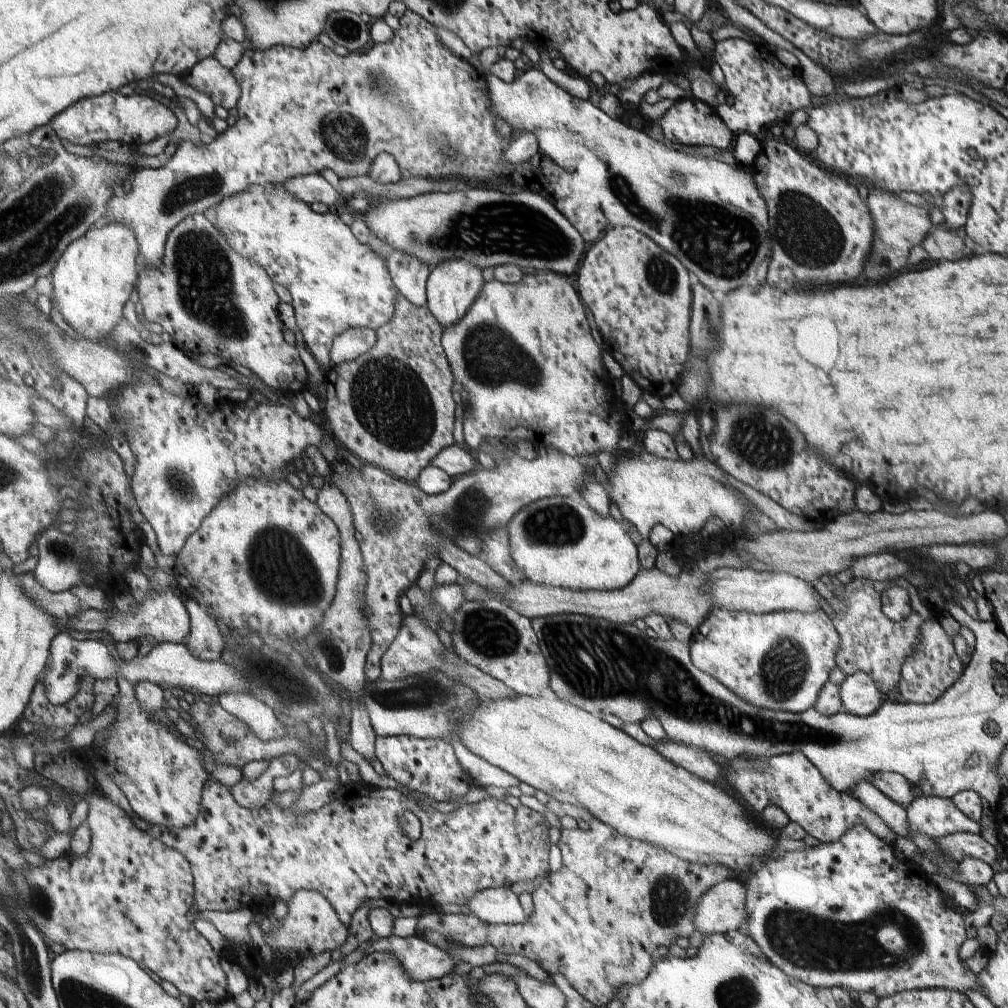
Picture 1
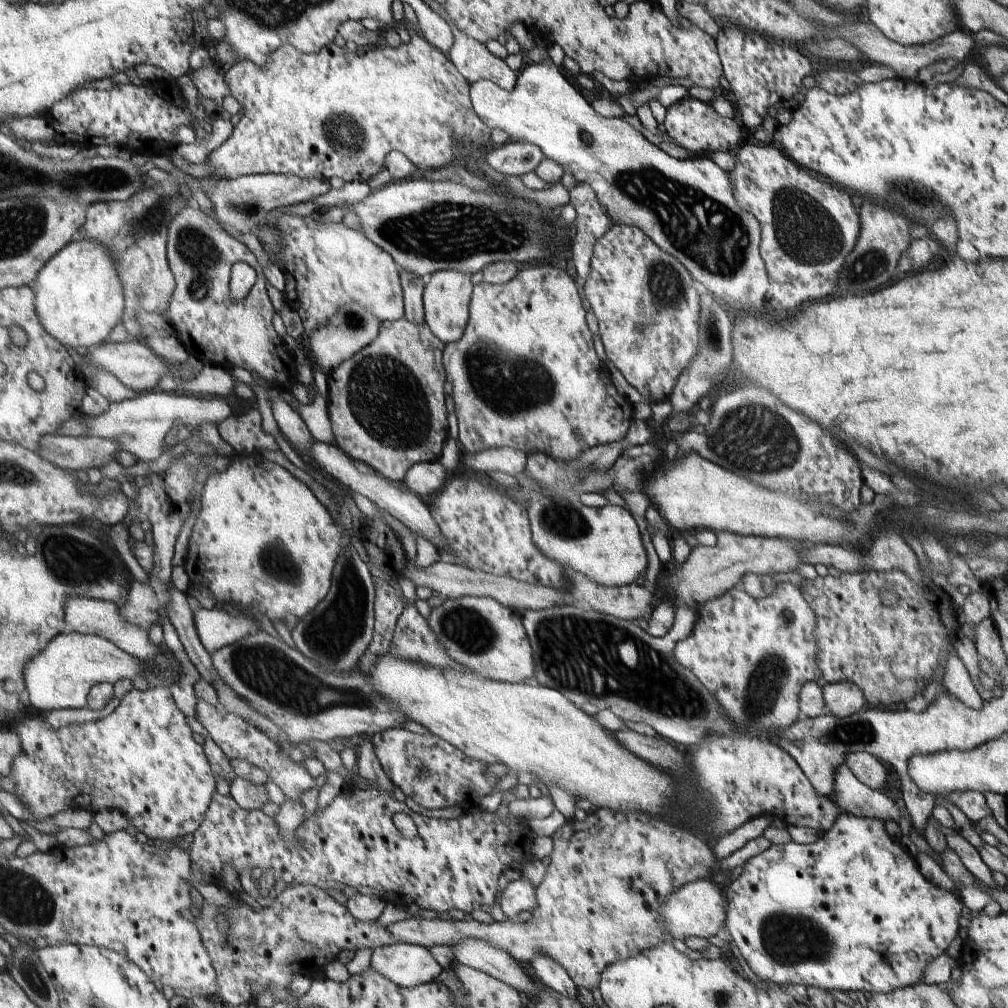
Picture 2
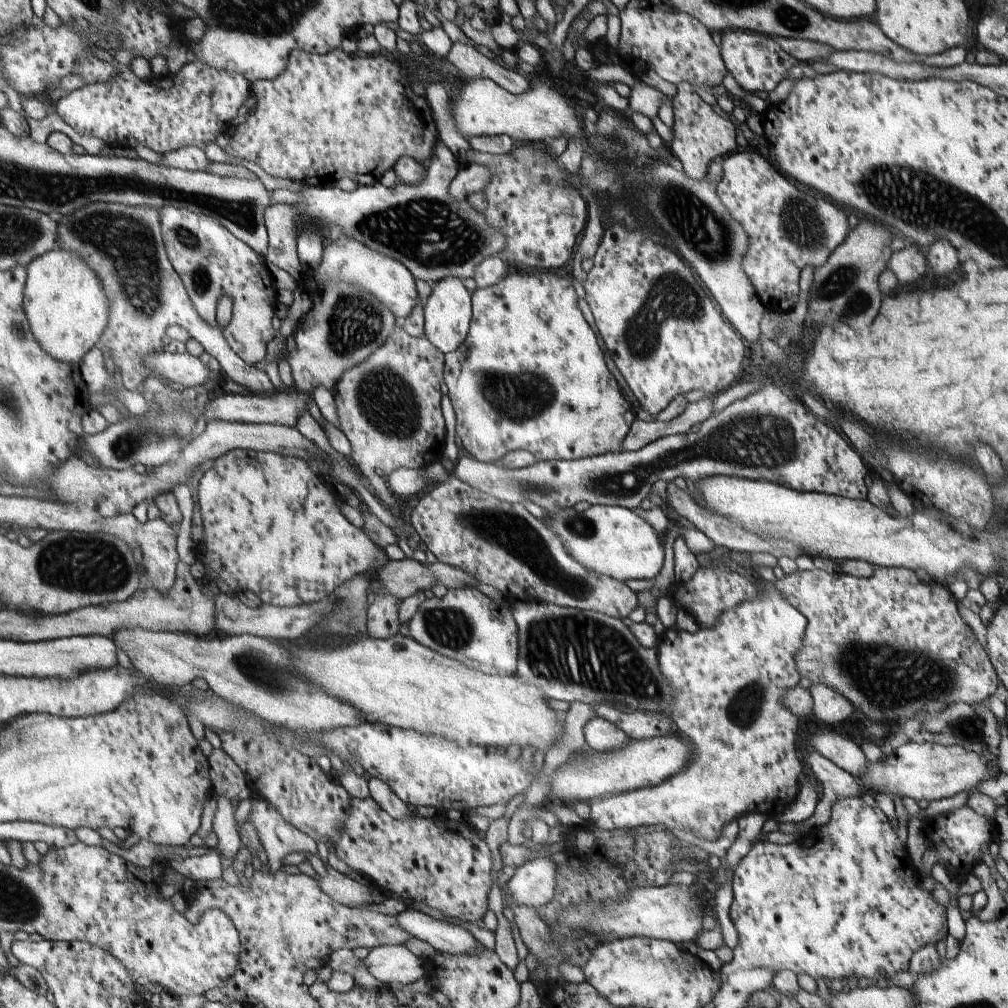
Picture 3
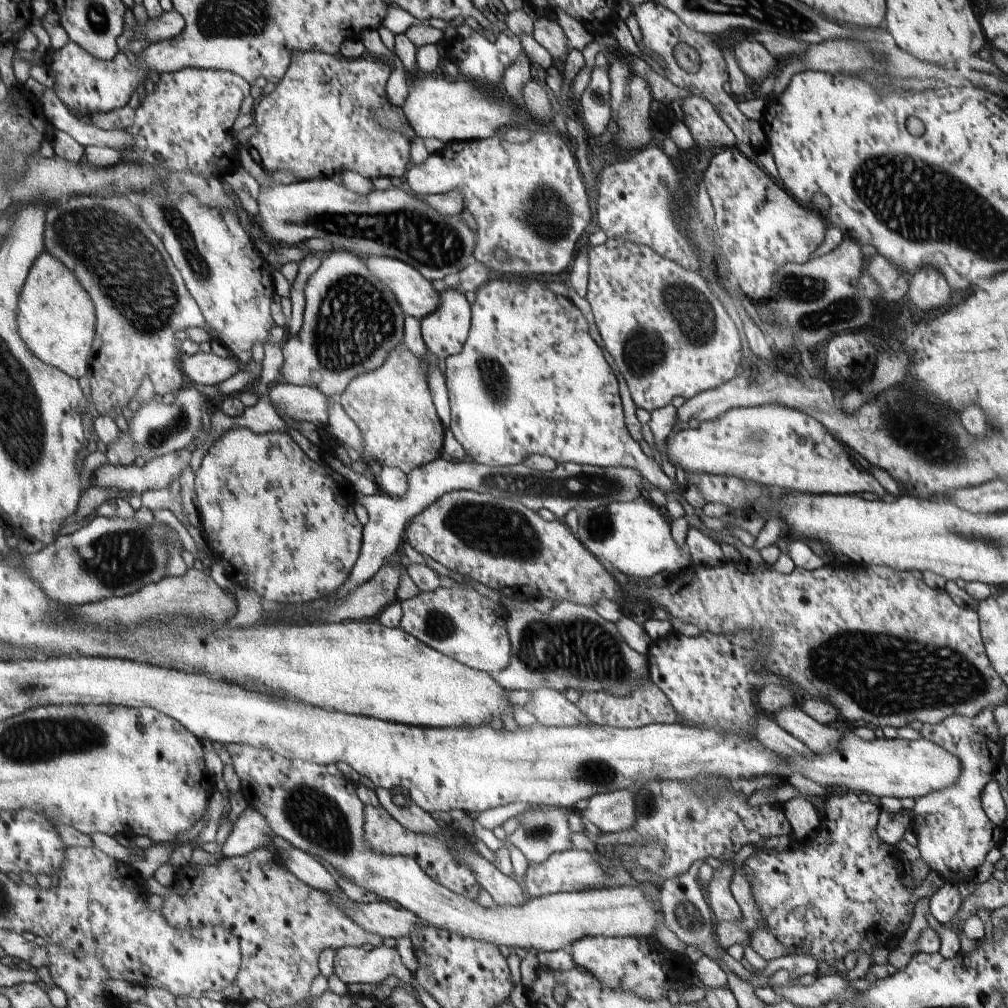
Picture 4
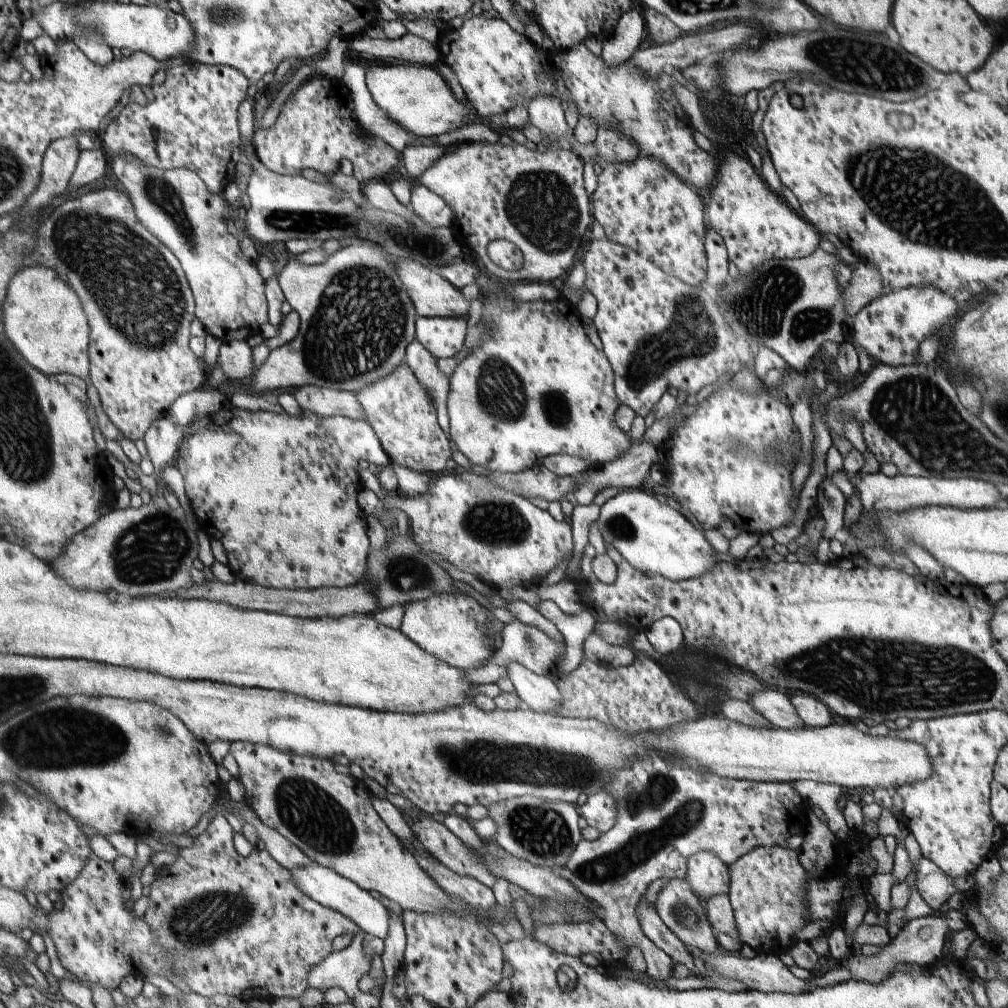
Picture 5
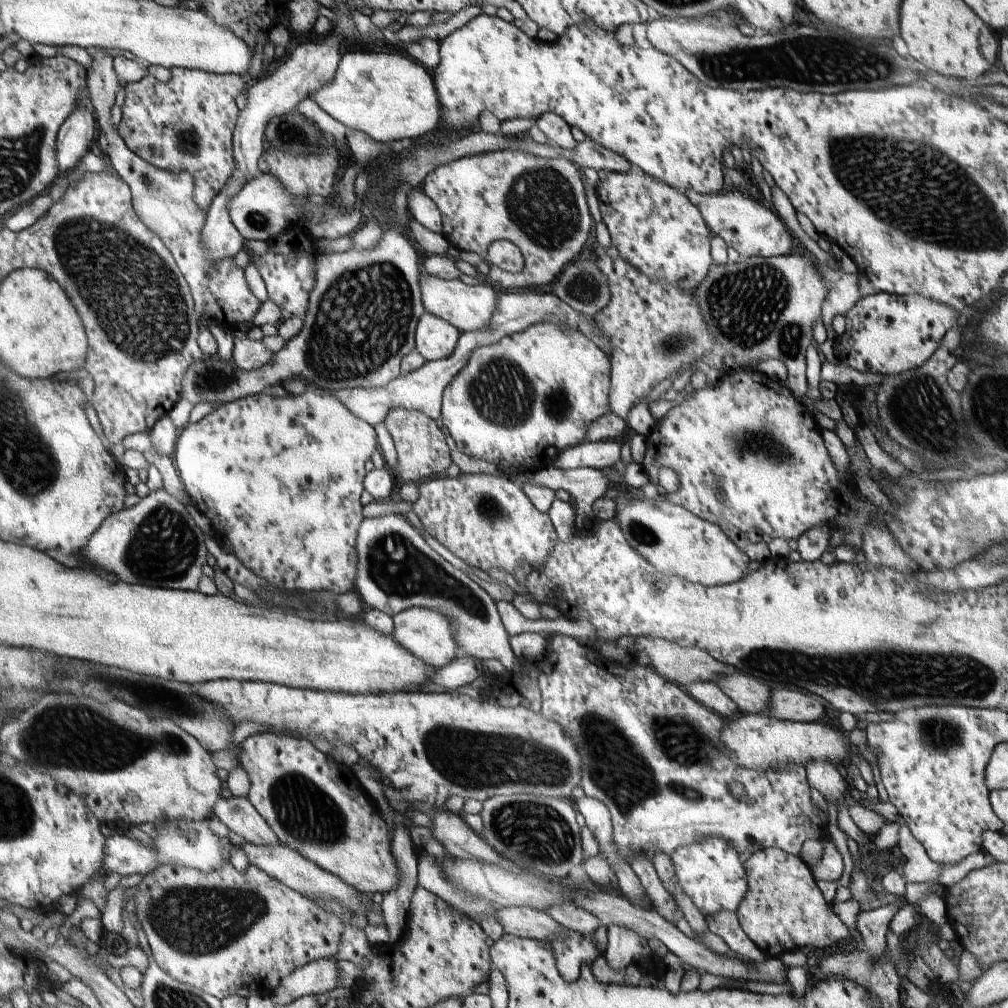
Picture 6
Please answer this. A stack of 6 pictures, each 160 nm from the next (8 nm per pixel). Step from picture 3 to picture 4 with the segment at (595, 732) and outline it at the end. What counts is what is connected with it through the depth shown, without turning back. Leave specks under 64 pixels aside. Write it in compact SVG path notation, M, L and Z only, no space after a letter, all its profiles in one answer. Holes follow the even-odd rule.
M542 687L528 693L532 694L532 699L527 708L543 727L572 728L592 724L576 705L566 699L565 692Z

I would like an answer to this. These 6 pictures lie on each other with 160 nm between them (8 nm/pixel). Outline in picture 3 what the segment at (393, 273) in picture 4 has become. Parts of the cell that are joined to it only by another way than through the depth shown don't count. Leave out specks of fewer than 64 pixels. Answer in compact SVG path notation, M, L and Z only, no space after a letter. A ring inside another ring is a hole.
M342 234L337 241L326 238L323 245L323 256L318 263L318 268L310 267L312 278L319 290L332 283L332 280L340 280L340 283L350 283L368 289L376 300L381 301L386 308L393 312L400 320L405 319L415 307L419 294L413 273L406 268L405 264L397 261L394 257L386 256L386 253L378 252L368 245L362 244L356 237Z

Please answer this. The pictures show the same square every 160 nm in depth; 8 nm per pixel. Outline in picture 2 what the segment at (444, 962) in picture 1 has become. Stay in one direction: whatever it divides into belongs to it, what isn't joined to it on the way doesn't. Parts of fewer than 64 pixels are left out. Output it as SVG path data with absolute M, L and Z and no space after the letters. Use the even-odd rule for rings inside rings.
M394 943L376 947L371 967L402 987L415 987L436 980L444 970L432 956L429 947Z

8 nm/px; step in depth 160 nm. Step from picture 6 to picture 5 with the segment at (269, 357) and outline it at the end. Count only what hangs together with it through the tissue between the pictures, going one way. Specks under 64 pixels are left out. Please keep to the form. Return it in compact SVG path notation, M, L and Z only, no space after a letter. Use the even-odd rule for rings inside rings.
M247 341L226 342L220 348L218 362L213 367L220 367L227 380L244 380L255 372L252 347Z

